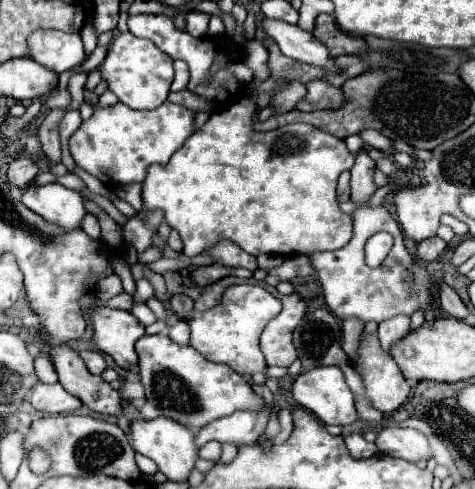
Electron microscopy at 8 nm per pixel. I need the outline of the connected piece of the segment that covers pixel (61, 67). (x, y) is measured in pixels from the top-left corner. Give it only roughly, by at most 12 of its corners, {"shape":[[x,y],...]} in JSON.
{"shape":[[37,30],[31,58],[55,74],[87,60],[79,34]]}

